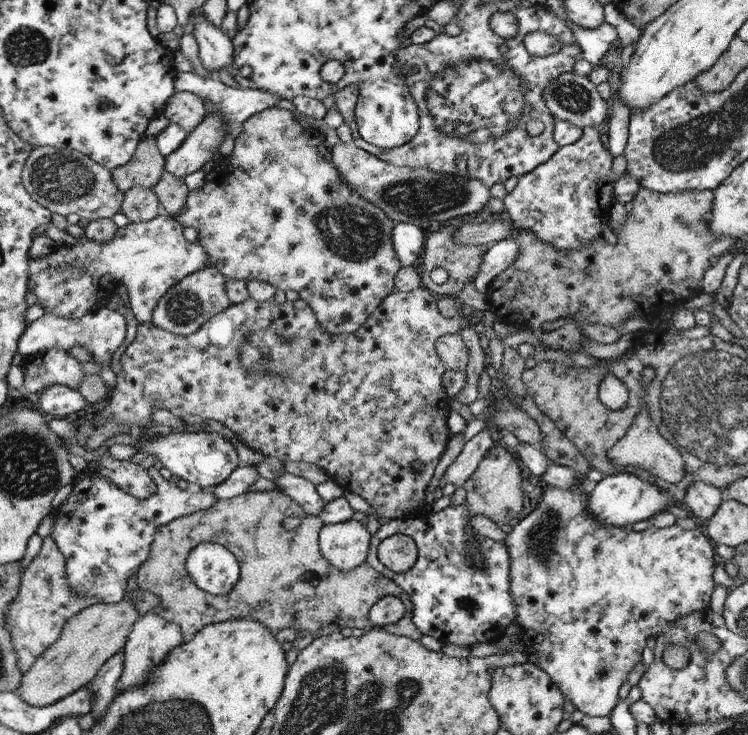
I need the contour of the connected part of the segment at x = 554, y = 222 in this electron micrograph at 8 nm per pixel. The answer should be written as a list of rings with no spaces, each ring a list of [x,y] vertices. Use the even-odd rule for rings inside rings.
[[[583,128],[580,140],[559,147],[548,162],[518,179],[516,187],[503,199],[514,230],[528,230],[540,242],[552,244],[556,250],[582,250],[584,246],[604,238],[603,225],[608,221],[608,211],[614,200],[614,183],[617,180],[614,180],[616,176],[612,172],[614,158],[604,148],[600,137],[599,128]]]

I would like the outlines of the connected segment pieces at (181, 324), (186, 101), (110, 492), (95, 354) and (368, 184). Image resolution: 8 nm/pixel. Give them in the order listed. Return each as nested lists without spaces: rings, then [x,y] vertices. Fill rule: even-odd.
[[[212,264],[184,277],[158,301],[158,306],[155,307],[152,315],[152,323],[162,330],[178,336],[191,335],[206,324],[212,316],[216,316],[231,305],[226,294],[226,281],[225,276],[220,274]]]
[[[182,90],[168,100],[168,108],[164,109],[163,114],[171,123],[182,126],[187,132],[192,132],[207,116],[200,96]]]
[[[155,465],[147,472],[156,486],[156,492],[150,498],[142,500],[134,498],[131,493],[124,492],[119,485],[108,478],[87,470],[72,482],[73,489],[66,500],[53,509],[52,532],[48,534],[52,536],[52,540],[55,540],[60,552],[66,557],[68,584],[74,592],[88,598],[98,598],[102,603],[118,604],[124,598],[128,582],[135,577],[136,572],[148,559],[150,546],[155,540],[154,532],[158,532],[159,527],[179,517],[206,510],[217,501],[211,490],[195,487],[180,489],[170,479],[162,478]]]
[[[107,306],[93,309],[82,318],[60,318],[54,314],[43,314],[38,320],[34,320],[28,326],[28,330],[24,332],[20,339],[19,351],[26,358],[27,356],[36,356],[36,352],[40,350],[48,350],[48,348],[64,348],[69,351],[72,346],[82,345],[92,354],[92,362],[100,364],[100,377],[112,391],[116,386],[116,376],[111,368],[111,360],[114,355],[119,354],[125,347],[122,345],[124,336],[126,336],[126,318],[120,314],[120,310],[114,312]]]
[[[340,141],[331,150],[331,157],[342,180],[350,184],[364,200],[378,206],[394,223],[409,222],[427,232],[430,222],[446,222],[462,216],[476,218],[490,199],[490,189],[480,180],[470,178],[468,171],[460,168],[456,174],[432,172],[428,168],[399,167],[355,146]]]

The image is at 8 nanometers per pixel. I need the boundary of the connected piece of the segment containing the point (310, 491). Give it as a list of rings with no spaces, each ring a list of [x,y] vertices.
[[[279,470],[279,478],[274,481],[278,491],[289,496],[298,503],[308,515],[317,516],[324,508],[324,500],[320,498],[316,485],[303,476]]]

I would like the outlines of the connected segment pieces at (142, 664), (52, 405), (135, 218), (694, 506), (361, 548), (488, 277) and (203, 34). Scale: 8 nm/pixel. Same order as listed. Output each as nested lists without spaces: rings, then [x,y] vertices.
[[[154,612],[141,615],[138,622],[134,624],[127,644],[123,648],[125,661],[124,670],[119,678],[119,690],[128,689],[144,678],[150,678],[154,668],[160,666],[162,660],[169,657],[170,652],[184,641],[183,631],[179,625],[164,620],[164,617],[158,616]]]
[[[54,384],[44,392],[38,392],[38,404],[40,410],[44,414],[50,414],[59,419],[71,419],[80,412],[82,408],[86,408],[86,399],[83,394],[77,389],[62,384]]]
[[[134,187],[124,193],[122,212],[131,223],[148,222],[161,213],[161,204],[153,189]]]
[[[698,481],[686,488],[682,505],[703,525],[714,516],[714,512],[718,510],[724,498],[724,492],[713,484]]]
[[[359,516],[336,524],[325,524],[319,532],[319,549],[322,556],[341,571],[354,570],[360,564],[367,562],[370,544],[370,532],[362,525]]]
[[[516,235],[502,239],[496,242],[494,246],[484,253],[482,264],[480,265],[478,274],[472,281],[478,292],[486,293],[490,282],[500,276],[516,260],[518,256],[518,242]]]
[[[202,8],[192,10],[189,20],[193,24],[192,36],[196,39],[200,58],[202,58],[202,66],[208,72],[220,72],[220,68],[224,68],[224,66],[231,67],[234,58],[234,45],[221,27],[216,26],[216,24],[210,24]]]

